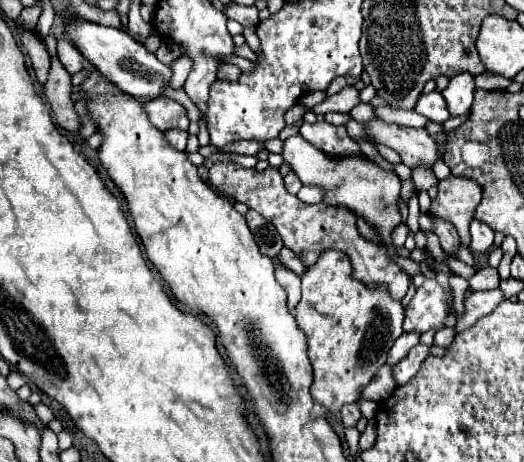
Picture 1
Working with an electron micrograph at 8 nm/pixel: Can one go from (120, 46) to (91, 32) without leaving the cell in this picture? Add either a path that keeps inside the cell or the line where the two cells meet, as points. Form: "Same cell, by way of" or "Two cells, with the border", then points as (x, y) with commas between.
Same cell, by way of (106, 38)

